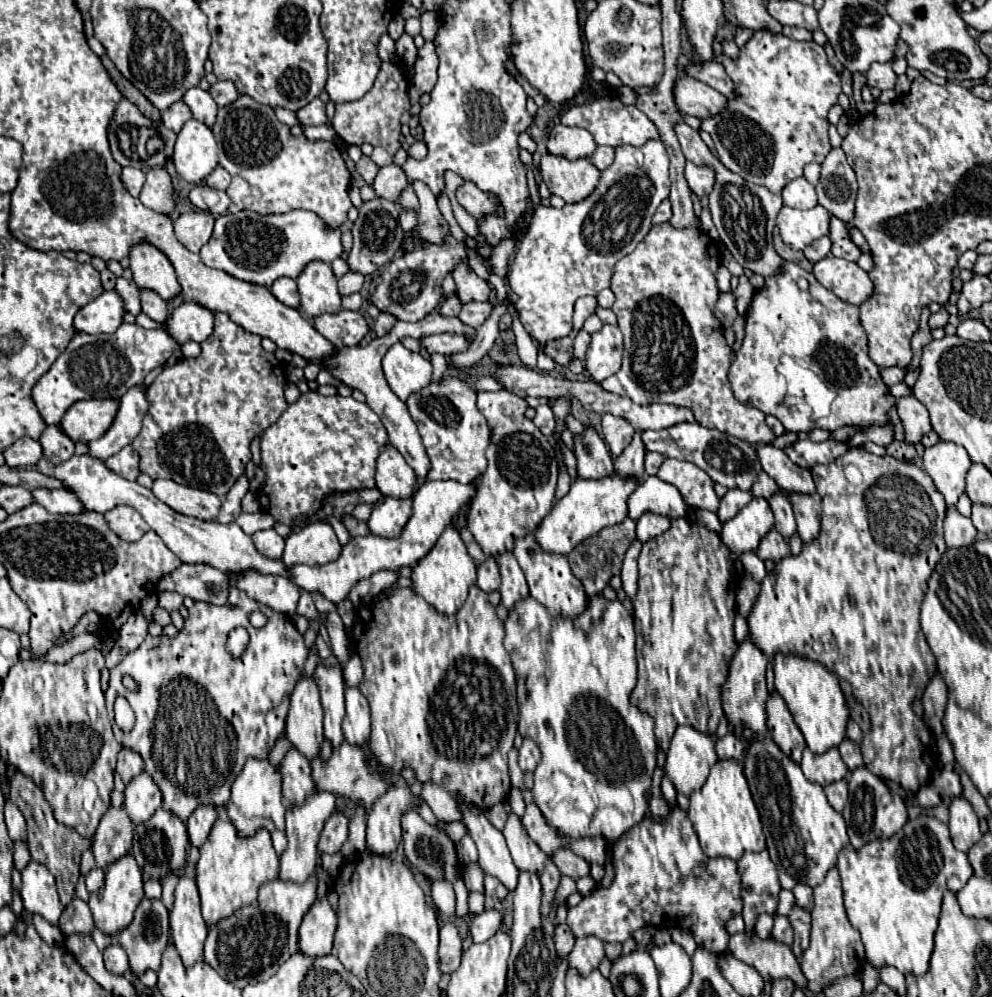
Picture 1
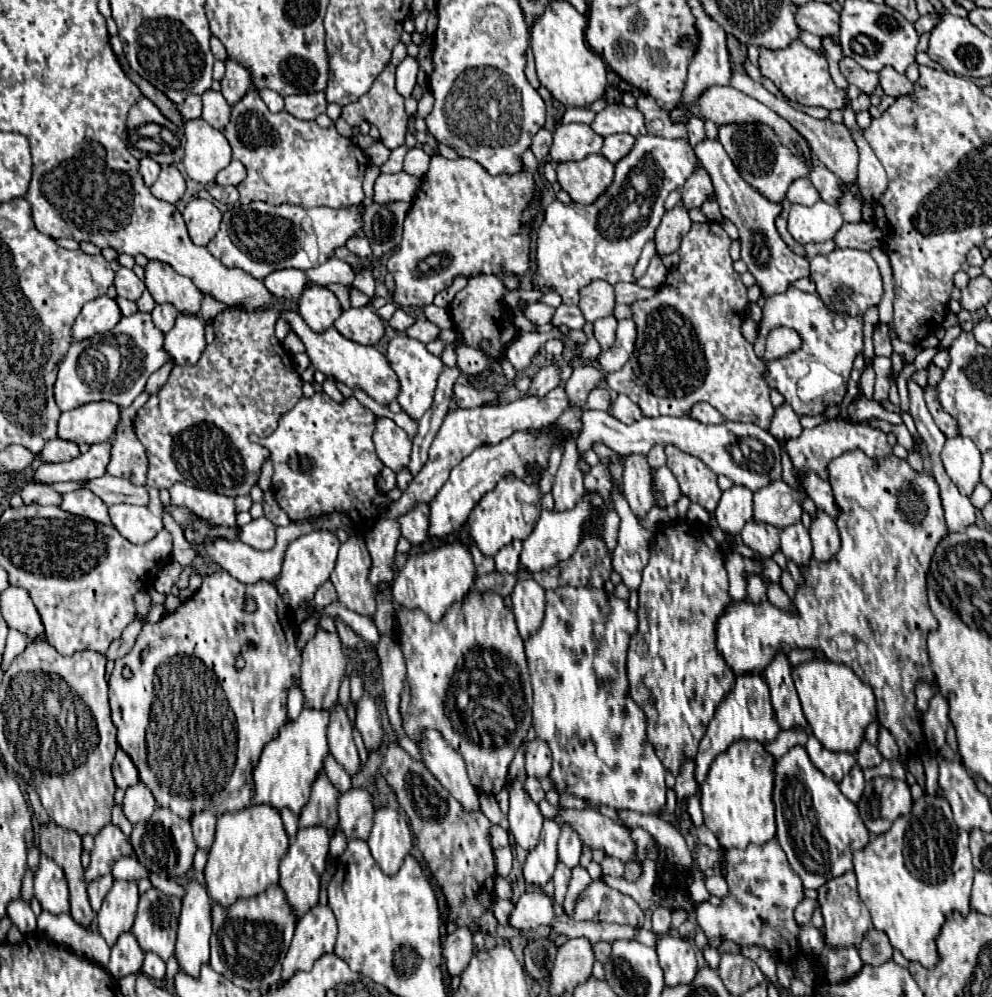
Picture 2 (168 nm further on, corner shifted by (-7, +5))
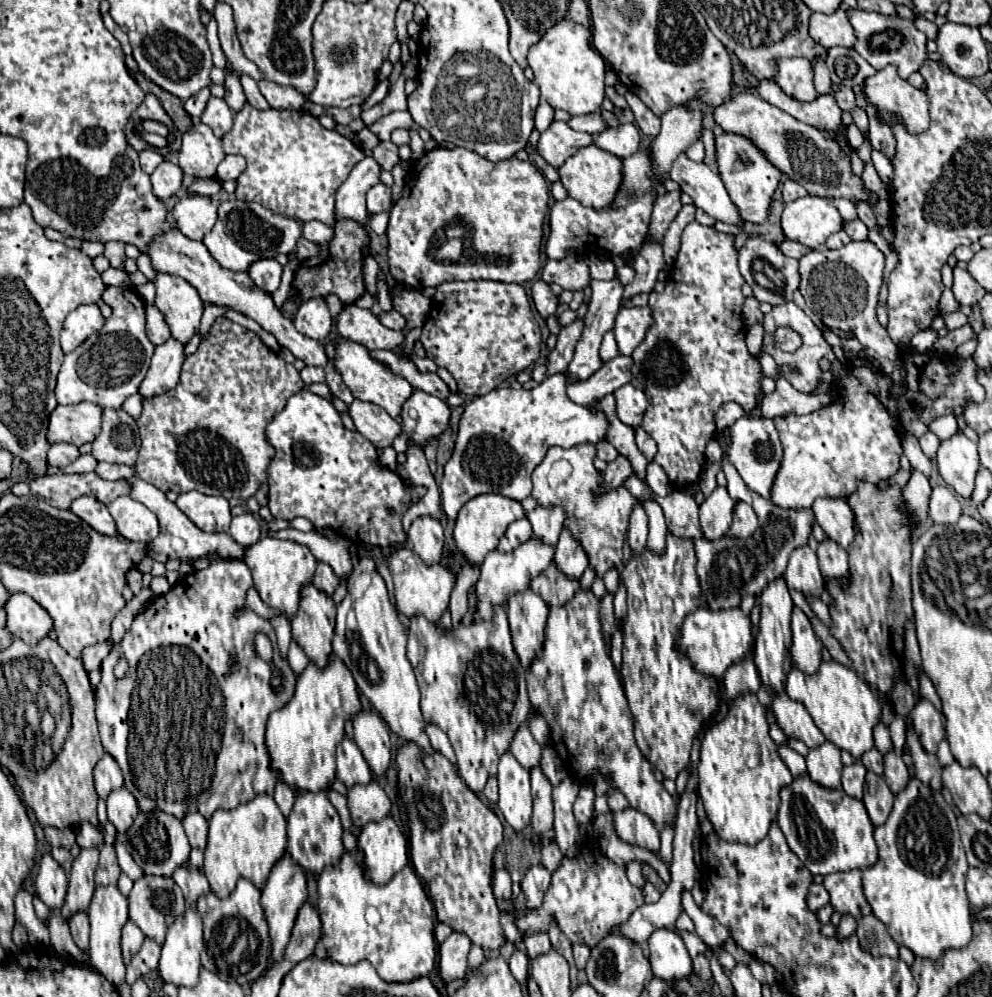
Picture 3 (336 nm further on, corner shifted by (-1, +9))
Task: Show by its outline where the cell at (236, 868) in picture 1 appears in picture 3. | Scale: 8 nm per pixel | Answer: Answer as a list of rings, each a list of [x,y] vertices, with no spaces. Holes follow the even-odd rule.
[[[257,794],[245,804],[239,804],[233,810],[215,810],[209,820],[209,842],[205,848],[205,876],[211,884],[211,890],[219,898],[227,898],[239,878],[251,880],[261,888],[275,866],[287,852],[287,820],[275,804],[273,796]]]

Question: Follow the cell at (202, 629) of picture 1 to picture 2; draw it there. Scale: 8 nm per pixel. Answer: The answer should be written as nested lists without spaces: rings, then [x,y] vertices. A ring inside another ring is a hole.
[[[223,570],[207,574],[201,588],[183,602],[177,612],[165,614],[157,624],[145,622],[133,650],[115,662],[109,678],[109,704],[111,720],[117,728],[117,744],[133,758],[141,782],[153,790],[159,806],[167,806],[183,818],[191,818],[197,810],[211,810],[217,816],[243,810],[251,804],[253,796],[253,786],[249,786],[251,770],[263,746],[275,740],[287,722],[287,692],[299,678],[299,666],[301,648],[297,648],[297,622],[293,610],[283,604],[275,586],[265,586],[265,582],[249,586],[237,582],[237,578]],[[245,594],[255,598],[255,614],[243,612]],[[145,648],[149,648],[149,654],[141,658]],[[239,656],[245,660],[241,670],[235,666]],[[125,666],[129,666],[131,678],[123,678],[121,672]],[[215,676],[223,694],[215,688]],[[227,704],[231,710],[227,710]],[[157,770],[161,782],[167,786],[159,782]]]

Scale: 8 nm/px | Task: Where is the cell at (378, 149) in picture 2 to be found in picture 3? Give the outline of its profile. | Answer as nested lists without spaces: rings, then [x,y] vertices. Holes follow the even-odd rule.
[[[381,142],[375,150],[373,150],[375,160],[383,166],[383,170],[393,170],[395,164],[399,164],[399,148],[393,142]]]

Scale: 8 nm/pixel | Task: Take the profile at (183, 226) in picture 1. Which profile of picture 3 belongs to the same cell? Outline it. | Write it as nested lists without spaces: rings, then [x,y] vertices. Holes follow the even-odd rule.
[[[187,196],[171,212],[177,228],[191,240],[201,240],[217,220],[219,202],[209,196]]]

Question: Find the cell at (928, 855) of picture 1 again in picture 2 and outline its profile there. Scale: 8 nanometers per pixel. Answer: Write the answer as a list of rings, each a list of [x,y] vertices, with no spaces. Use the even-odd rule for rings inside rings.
[[[929,794],[921,796],[921,800],[913,804],[909,818],[897,818],[885,834],[871,838],[865,848],[853,854],[853,870],[859,882],[861,902],[867,906],[875,930],[885,932],[891,946],[899,950],[909,962],[919,962],[925,968],[933,968],[937,962],[935,938],[939,936],[939,930],[947,914],[955,910],[963,914],[969,912],[969,894],[973,884],[969,834],[957,828],[945,798]]]

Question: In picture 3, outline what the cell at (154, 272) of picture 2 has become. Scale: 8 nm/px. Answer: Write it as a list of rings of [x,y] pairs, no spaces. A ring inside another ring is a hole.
[[[157,274],[153,282],[157,286],[155,306],[163,314],[171,336],[181,344],[187,344],[199,330],[203,314],[203,302],[197,290],[187,280],[169,274]]]

